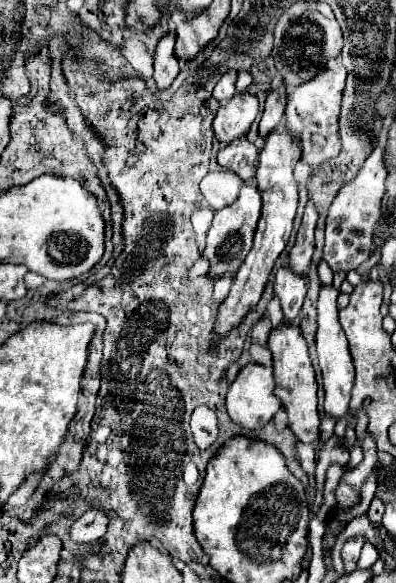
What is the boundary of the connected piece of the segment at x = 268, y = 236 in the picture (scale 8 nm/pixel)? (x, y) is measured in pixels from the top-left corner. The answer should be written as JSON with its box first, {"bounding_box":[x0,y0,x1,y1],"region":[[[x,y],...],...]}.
{"bounding_box":[215,88,301,338],"region":[[[281,88],[279,92],[271,90],[271,94],[265,102],[263,118],[259,122],[259,136],[263,140],[267,138],[265,148],[259,154],[259,170],[257,170],[257,190],[263,200],[263,210],[261,210],[261,218],[259,218],[259,224],[255,230],[253,248],[247,254],[239,272],[235,274],[235,282],[231,286],[229,296],[219,306],[219,314],[215,320],[215,336],[217,338],[225,338],[225,334],[229,334],[229,330],[233,330],[233,326],[239,326],[243,322],[243,318],[247,316],[247,312],[259,302],[259,298],[265,290],[265,284],[269,280],[269,274],[275,266],[275,260],[285,250],[289,234],[293,230],[293,218],[295,218],[295,210],[297,210],[297,184],[293,180],[293,168],[301,158],[301,148],[291,140],[291,136],[285,128],[279,128],[279,124],[283,120],[283,112],[285,112],[285,102],[287,102],[285,88]]]}

